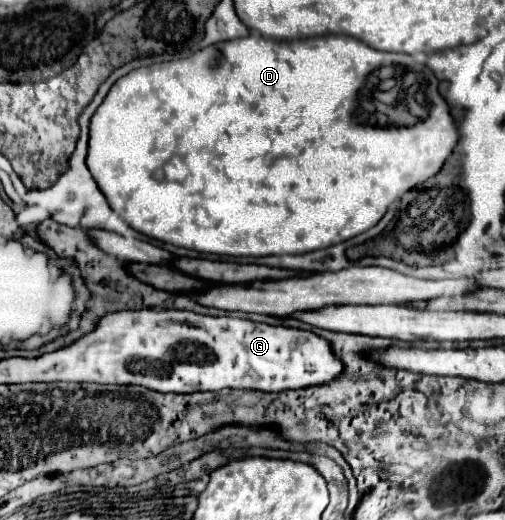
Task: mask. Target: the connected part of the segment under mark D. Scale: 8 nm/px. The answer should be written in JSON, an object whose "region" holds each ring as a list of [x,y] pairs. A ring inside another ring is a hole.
{"region":[[[252,32],[252,34],[250,34],[250,36],[244,36],[244,38],[234,38],[234,40],[228,40],[228,42],[218,42],[218,44],[212,44],[212,46],[208,46],[208,48],[202,48],[202,50],[200,50],[200,52],[196,52],[196,54],[192,54],[192,56],[188,56],[188,58],[182,58],[182,60],[172,60],[172,62],[160,62],[160,64],[152,64],[152,66],[146,66],[146,68],[138,68],[138,70],[132,70],[132,72],[130,72],[130,74],[126,74],[126,76],[124,76],[124,78],[120,78],[120,80],[118,80],[118,82],[116,82],[116,84],[114,84],[114,86],[112,86],[112,90],[110,90],[110,92],[108,92],[108,96],[106,96],[106,98],[104,98],[104,102],[102,102],[102,104],[100,104],[100,108],[98,108],[98,110],[96,110],[96,114],[94,114],[94,116],[92,116],[92,122],[90,122],[90,142],[88,142],[88,168],[90,168],[90,170],[92,170],[92,176],[94,176],[94,178],[96,178],[96,184],[98,184],[98,186],[100,186],[100,190],[102,190],[102,194],[104,194],[104,196],[106,196],[106,198],[108,198],[108,202],[110,202],[110,206],[112,206],[112,208],[114,208],[114,210],[116,210],[116,212],[118,212],[118,214],[120,214],[120,216],[122,216],[122,218],[124,218],[124,222],[128,222],[128,226],[132,226],[132,228],[134,228],[134,230],[136,230],[136,232],[142,232],[142,234],[146,234],[146,236],[150,236],[150,238],[156,238],[156,240],[160,240],[160,242],[168,242],[168,244],[174,244],[174,246],[182,246],[182,248],[190,248],[190,250],[198,250],[198,252],[208,252],[208,254],[220,254],[220,256],[270,256],[270,254],[304,254],[304,252],[312,252],[312,250],[320,250],[320,248],[328,248],[328,246],[334,246],[334,244],[340,244],[340,242],[344,242],[344,240],[350,240],[350,238],[354,238],[354,236],[358,236],[358,234],[362,234],[362,232],[366,232],[366,230],[370,230],[370,228],[372,228],[372,226],[376,226],[376,224],[378,224],[378,222],[380,222],[380,218],[382,218],[382,216],[384,216],[384,212],[386,212],[386,208],[388,208],[388,206],[390,206],[390,204],[392,204],[392,202],[394,202],[394,200],[396,200],[396,198],[400,198],[400,196],[402,196],[402,194],[404,194],[404,192],[408,192],[408,190],[412,190],[412,188],[416,188],[416,186],[420,186],[420,184],[422,184],[422,182],[426,182],[426,180],[428,180],[428,178],[432,178],[432,176],[434,176],[434,174],[438,174],[438,172],[440,172],[440,168],[442,168],[442,164],[444,164],[444,162],[446,162],[446,158],[448,158],[448,156],[450,156],[450,154],[452,154],[452,150],[454,150],[454,146],[456,146],[456,144],[458,144],[458,138],[460,138],[460,136],[458,136],[458,130],[456,130],[456,126],[454,126],[454,120],[452,120],[452,116],[450,116],[450,108],[448,108],[448,102],[446,102],[446,100],[444,100],[444,98],[442,98],[442,94],[440,94],[440,92],[438,92],[438,80],[436,80],[436,76],[434,76],[434,74],[432,74],[432,70],[430,70],[430,68],[428,68],[428,66],[426,66],[426,64],[420,64],[420,62],[416,62],[416,60],[412,60],[412,56],[408,56],[408,54],[392,54],[392,52],[380,52],[380,50],[374,50],[374,48],[370,48],[370,46],[366,46],[366,44],[364,44],[364,42],[360,42],[360,40],[356,40],[356,38],[352,38],[352,36],[316,36],[316,38],[304,38],[304,40],[270,40],[270,38],[264,38],[264,36],[262,36],[262,34],[258,34],[258,32]],[[380,64],[398,64],[398,66],[400,66],[400,68],[402,68],[402,74],[400,74],[400,70],[398,70],[398,76],[400,76],[400,78],[396,78],[396,86],[394,86],[394,88],[392,88],[392,90],[386,90],[386,92],[384,92],[384,90],[382,90],[382,92],[380,92],[380,90],[378,90],[378,88],[374,88],[374,86],[370,86],[370,84],[368,84],[368,78],[370,78],[370,74],[372,74],[372,72],[374,72],[374,70],[378,70],[378,68],[380,68]],[[364,92],[368,92],[368,94],[370,94],[370,96],[376,96],[376,98],[374,98],[374,100],[372,100],[372,98],[370,98],[370,100],[368,100],[368,102],[364,102]]]}

